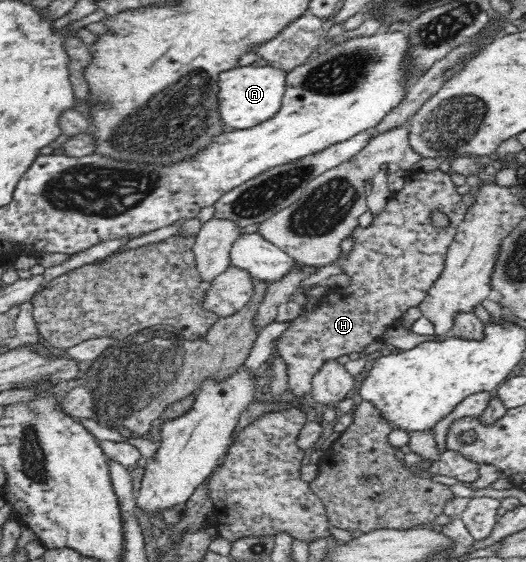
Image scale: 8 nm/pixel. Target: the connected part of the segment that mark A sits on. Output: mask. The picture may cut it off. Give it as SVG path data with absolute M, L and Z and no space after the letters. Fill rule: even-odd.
M239 66L219 74L218 111L225 128L257 127L277 114L285 94L287 73L269 66Z

